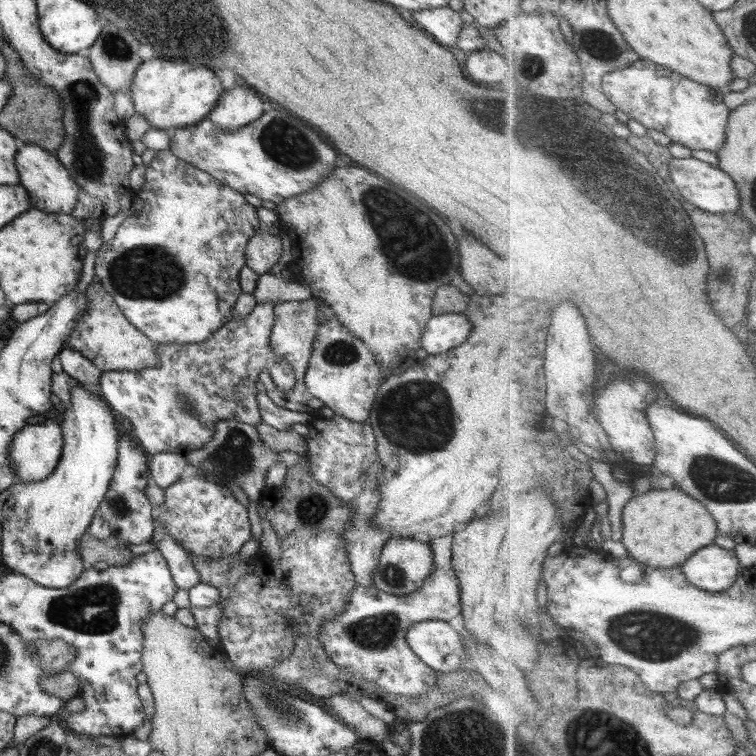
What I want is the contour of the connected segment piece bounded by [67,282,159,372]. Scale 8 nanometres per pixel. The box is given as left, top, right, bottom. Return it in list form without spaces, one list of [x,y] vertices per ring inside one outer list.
[[[100,283],[88,284],[85,296],[86,310],[82,310],[82,318],[78,318],[74,330],[67,338],[70,348],[81,352],[82,356],[86,356],[101,371],[135,372],[158,364],[156,344],[128,321]]]

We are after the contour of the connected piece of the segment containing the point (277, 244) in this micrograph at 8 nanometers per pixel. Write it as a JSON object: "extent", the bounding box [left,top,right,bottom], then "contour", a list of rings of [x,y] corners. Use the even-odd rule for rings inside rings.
{"extent":[246,229,282,274],"contour":[[[262,229],[246,243],[246,265],[258,274],[270,272],[281,256],[282,242],[277,231]]]}

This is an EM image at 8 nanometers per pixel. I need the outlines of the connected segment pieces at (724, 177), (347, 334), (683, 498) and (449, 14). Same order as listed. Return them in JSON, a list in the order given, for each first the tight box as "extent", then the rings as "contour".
[{"extent":[671,158,742,214],"contour":[[[676,158],[671,163],[671,174],[682,195],[696,206],[720,214],[742,210],[742,192],[738,182],[726,170],[713,166],[700,158]]]},{"extent":[305,304,385,422],"contour":[[[324,304],[318,313],[320,326],[312,342],[312,354],[305,372],[306,388],[323,402],[324,407],[332,409],[334,415],[352,422],[368,422],[378,387],[385,381],[384,374],[370,348],[336,318],[332,308]]]},{"extent":[624,487,721,568],"contour":[[[681,487],[650,490],[636,495],[624,509],[624,543],[632,557],[662,568],[686,564],[699,550],[716,542],[721,534],[719,522],[702,501]]]},{"extent":[410,6,465,48],"contour":[[[444,6],[444,8],[434,8],[434,10],[418,10],[418,12],[412,10],[410,12],[412,12],[414,20],[426,32],[430,32],[430,36],[436,42],[455,48],[458,34],[465,27],[458,11],[454,11],[449,6]]]}]

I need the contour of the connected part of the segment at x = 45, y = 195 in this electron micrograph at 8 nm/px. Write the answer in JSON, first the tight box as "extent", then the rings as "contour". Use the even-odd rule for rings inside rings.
{"extent":[15,143,79,214],"contour":[[[25,143],[17,150],[15,166],[19,173],[19,184],[26,188],[34,207],[54,214],[71,214],[78,204],[79,187],[55,154],[41,146]]]}

